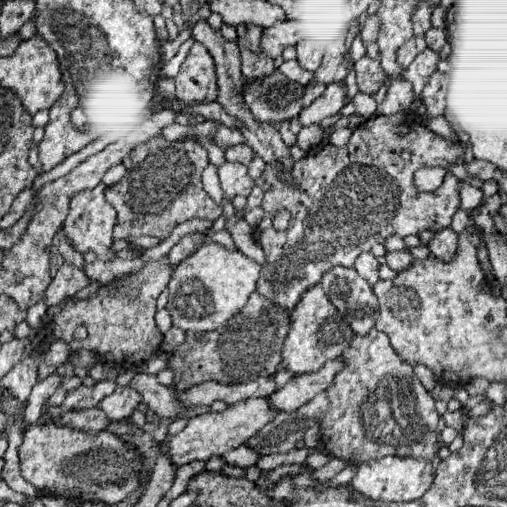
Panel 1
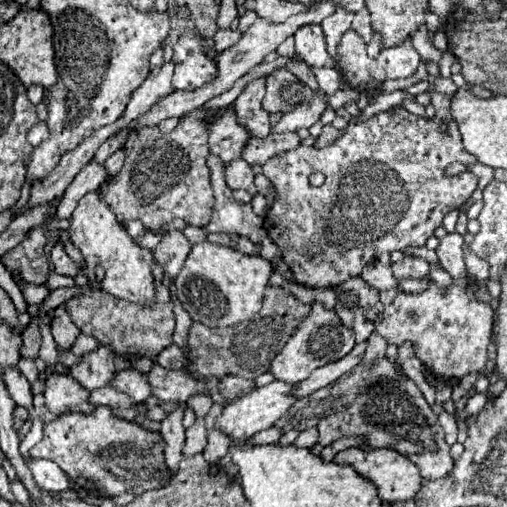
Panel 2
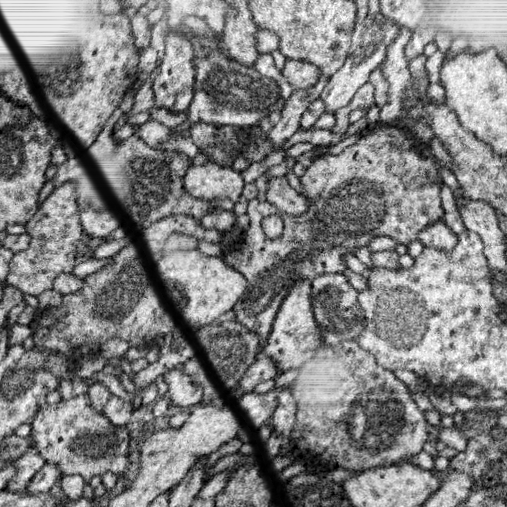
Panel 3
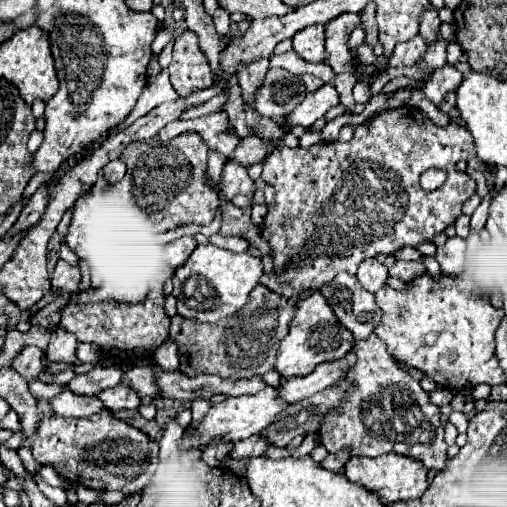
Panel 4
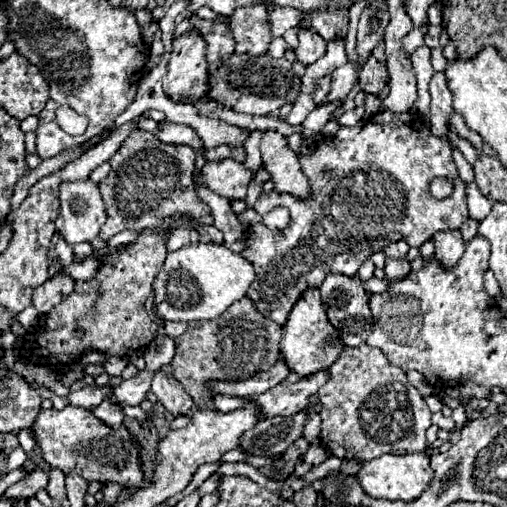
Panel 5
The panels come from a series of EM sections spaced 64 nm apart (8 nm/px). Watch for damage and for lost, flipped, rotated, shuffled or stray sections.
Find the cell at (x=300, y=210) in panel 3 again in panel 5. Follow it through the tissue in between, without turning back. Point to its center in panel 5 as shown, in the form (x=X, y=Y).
(x=285, y=172)

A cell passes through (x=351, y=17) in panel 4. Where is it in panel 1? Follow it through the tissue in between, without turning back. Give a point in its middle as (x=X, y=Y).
(x=334, y=68)

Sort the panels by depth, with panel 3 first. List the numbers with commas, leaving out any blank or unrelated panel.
3, 5, 1, 4, 2

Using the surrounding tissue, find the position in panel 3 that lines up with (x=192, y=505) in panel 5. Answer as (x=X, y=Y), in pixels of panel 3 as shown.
(x=189, y=496)

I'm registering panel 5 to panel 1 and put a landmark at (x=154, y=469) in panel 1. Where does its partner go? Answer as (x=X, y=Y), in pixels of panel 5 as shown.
(x=168, y=460)

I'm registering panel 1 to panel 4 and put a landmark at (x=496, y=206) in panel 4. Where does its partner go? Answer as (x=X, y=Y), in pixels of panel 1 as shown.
(x=492, y=204)

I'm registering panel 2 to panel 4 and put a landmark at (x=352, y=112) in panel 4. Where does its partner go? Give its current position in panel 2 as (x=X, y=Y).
(x=351, y=114)

